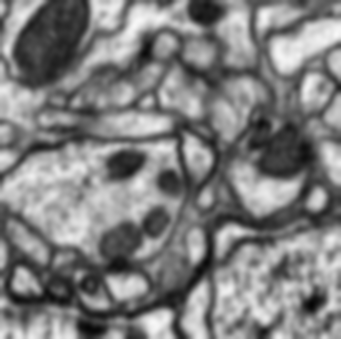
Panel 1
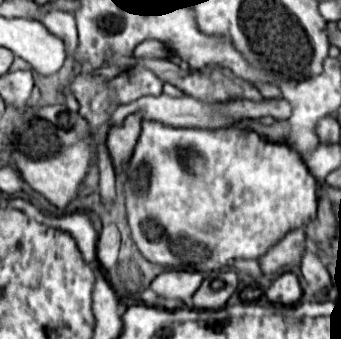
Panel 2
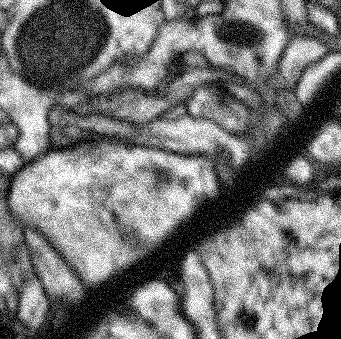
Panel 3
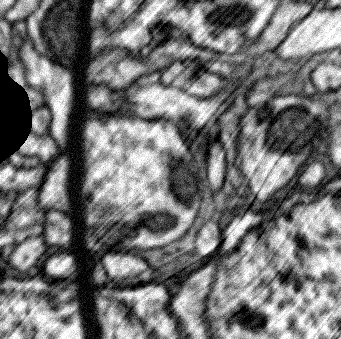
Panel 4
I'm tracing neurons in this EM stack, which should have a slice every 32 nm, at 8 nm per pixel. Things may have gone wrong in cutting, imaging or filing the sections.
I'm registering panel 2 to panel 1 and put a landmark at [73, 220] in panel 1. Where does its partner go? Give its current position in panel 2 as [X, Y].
[237, 231]

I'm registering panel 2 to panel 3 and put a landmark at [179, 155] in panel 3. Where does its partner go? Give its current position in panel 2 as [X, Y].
[170, 128]

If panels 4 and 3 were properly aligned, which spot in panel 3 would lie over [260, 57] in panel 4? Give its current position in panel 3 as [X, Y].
[280, 94]

